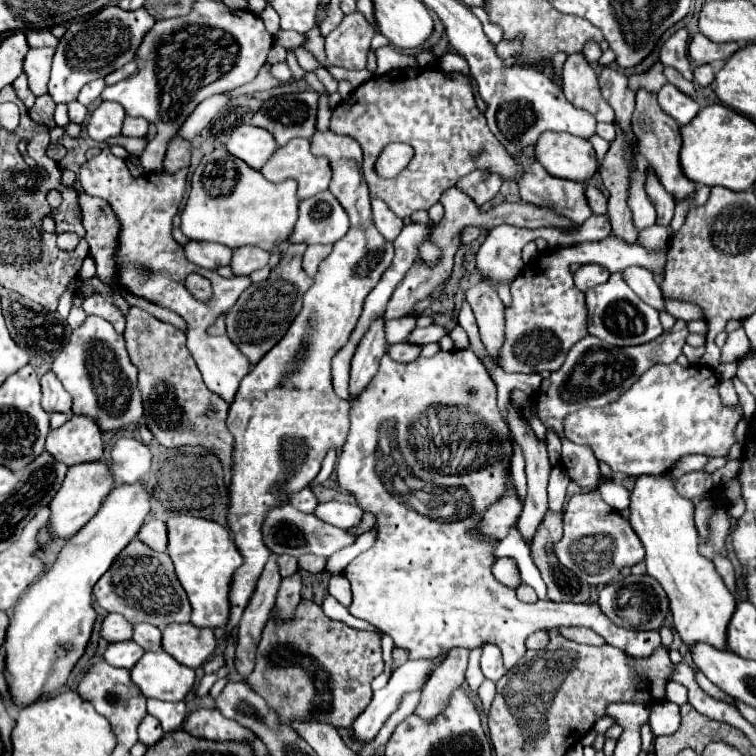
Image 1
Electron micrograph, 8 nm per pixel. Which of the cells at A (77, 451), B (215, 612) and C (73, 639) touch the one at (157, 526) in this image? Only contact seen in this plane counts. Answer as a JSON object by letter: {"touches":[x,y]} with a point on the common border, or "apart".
{"A":"apart","B":{"touches":[167,536]},"C":{"touches":[140,529]}}

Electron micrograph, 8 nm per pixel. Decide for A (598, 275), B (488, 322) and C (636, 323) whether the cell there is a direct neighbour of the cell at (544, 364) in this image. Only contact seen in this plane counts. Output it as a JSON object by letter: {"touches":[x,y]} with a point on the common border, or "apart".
{"A":{"touches":[597,264]},"B":{"touches":[504,335]},"C":{"touches":[587,313]}}

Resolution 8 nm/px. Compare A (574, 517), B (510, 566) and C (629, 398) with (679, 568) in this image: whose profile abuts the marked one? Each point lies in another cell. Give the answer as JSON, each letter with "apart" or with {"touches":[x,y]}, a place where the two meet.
{"A":{"touches":[638,538]},"B":"apart","C":{"touches":[650,473]}}

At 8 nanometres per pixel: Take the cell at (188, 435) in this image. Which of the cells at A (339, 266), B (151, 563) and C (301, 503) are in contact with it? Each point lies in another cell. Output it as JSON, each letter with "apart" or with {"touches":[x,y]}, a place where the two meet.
{"A":{"touches":[231,444]},"B":"apart","C":"apart"}

